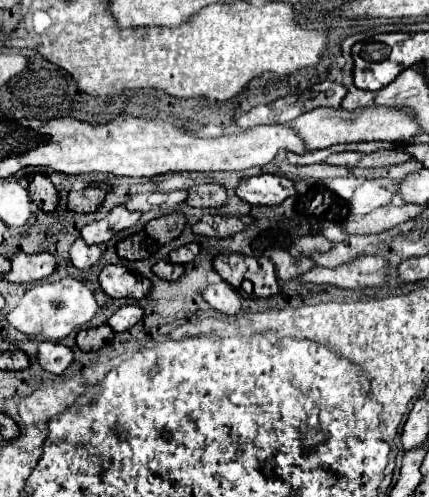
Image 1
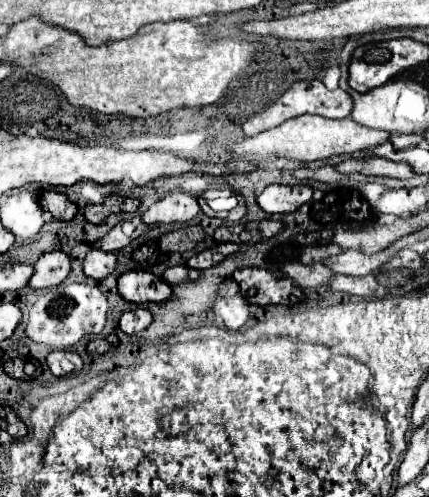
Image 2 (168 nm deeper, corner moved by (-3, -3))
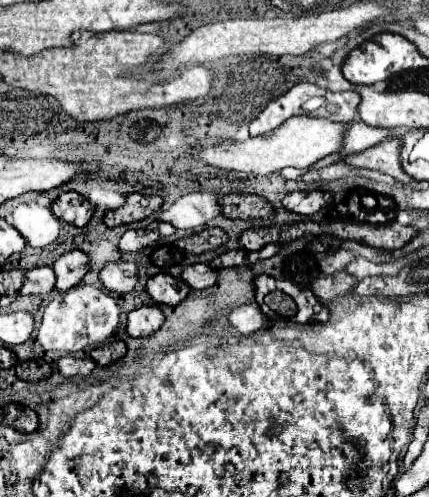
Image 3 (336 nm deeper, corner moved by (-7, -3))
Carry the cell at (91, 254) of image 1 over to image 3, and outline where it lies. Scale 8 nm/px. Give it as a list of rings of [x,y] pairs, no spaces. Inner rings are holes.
[[[128,261],[108,263],[100,273],[100,281],[108,291],[130,293],[138,283],[138,267],[136,263],[128,263]]]

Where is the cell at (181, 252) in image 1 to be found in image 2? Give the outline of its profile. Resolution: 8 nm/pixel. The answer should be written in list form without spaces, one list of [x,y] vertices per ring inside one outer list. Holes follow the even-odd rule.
[[[206,249],[206,251],[194,255],[194,257],[190,257],[190,259],[186,261],[186,265],[188,265],[188,267],[194,267],[194,269],[208,269],[208,267],[212,267],[214,263],[216,263],[216,259],[214,259],[214,251],[212,251],[212,249]]]

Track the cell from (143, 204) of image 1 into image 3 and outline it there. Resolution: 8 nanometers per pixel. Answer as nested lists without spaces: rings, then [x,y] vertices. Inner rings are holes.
[[[198,191],[182,195],[170,209],[162,211],[160,221],[166,221],[176,229],[196,229],[206,225],[220,213],[222,209],[218,205],[218,195]]]

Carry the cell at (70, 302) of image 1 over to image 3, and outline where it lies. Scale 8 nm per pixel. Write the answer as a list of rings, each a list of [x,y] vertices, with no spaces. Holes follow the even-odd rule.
[[[78,285],[66,293],[58,293],[46,307],[42,325],[38,329],[38,341],[44,349],[78,353],[88,345],[100,345],[108,341],[112,331],[118,325],[120,309],[116,301],[102,289],[92,285]]]

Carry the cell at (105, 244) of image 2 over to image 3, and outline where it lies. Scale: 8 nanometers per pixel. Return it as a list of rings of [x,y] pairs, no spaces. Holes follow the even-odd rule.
[[[130,229],[130,231],[126,231],[126,233],[122,235],[122,239],[120,239],[120,251],[122,251],[122,253],[134,253],[134,251],[144,249],[148,243],[150,243],[150,239],[144,239],[142,235],[138,235],[138,231]]]

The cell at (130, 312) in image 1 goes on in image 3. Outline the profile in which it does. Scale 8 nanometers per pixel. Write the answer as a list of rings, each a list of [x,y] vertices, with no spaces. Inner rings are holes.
[[[158,305],[140,307],[128,313],[128,335],[130,337],[148,337],[156,333],[164,323],[164,313]]]

